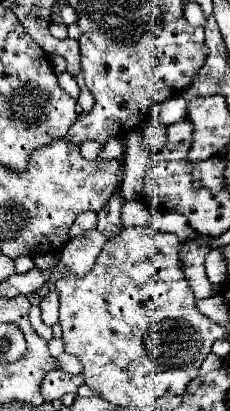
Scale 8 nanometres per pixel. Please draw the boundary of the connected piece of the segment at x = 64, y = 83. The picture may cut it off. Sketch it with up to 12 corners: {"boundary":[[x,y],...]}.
{"boundary":[[69,72],[57,74],[59,86],[73,98],[79,96],[77,82]]}

